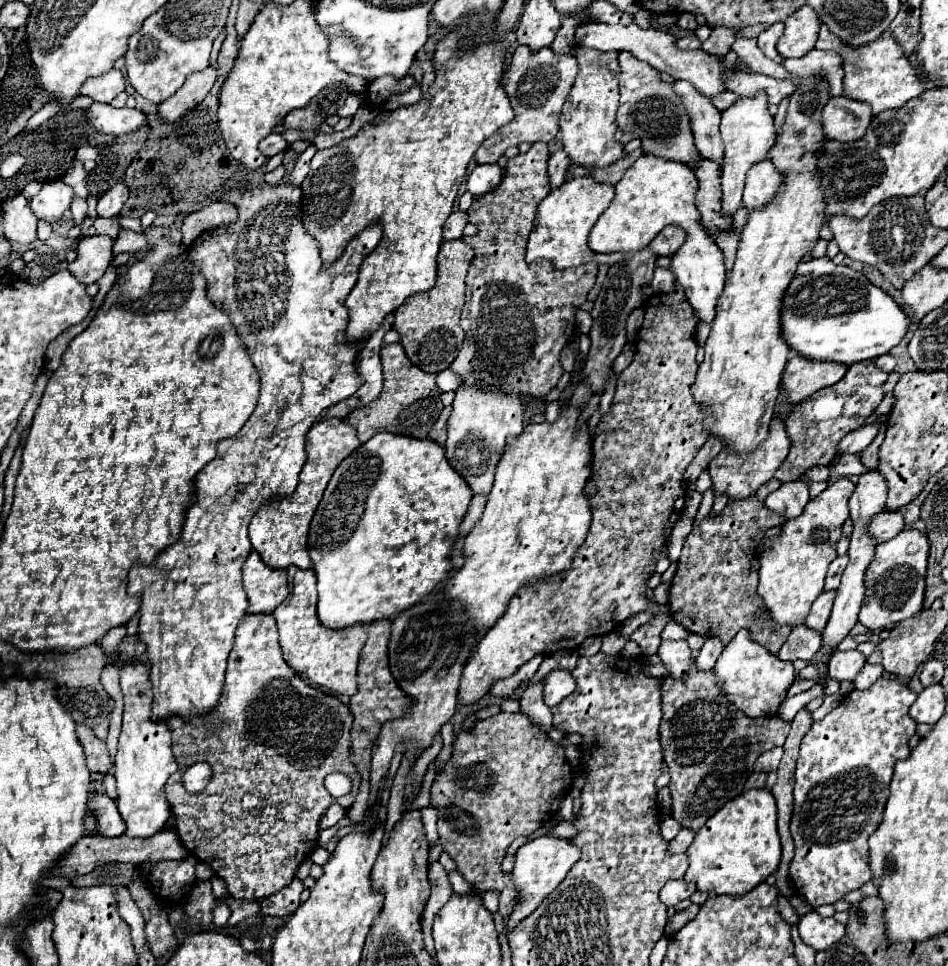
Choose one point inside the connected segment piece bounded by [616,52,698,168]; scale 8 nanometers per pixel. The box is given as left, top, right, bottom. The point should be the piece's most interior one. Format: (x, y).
(643, 96)

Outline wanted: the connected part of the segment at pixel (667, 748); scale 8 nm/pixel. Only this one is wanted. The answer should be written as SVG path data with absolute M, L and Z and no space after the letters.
M696 666L690 668L690 676L686 678L686 682L664 678L662 712L664 716L660 724L660 742L664 750L664 762L672 776L670 778L672 814L682 826L694 830L700 830L714 812L718 812L728 800L736 798L742 792L746 778L752 774L752 766L756 758L766 750L782 746L790 732L790 724L784 722L780 716L750 718L744 712L740 712L736 706L732 706L726 700L726 696L716 686L714 672L712 670L702 672Z

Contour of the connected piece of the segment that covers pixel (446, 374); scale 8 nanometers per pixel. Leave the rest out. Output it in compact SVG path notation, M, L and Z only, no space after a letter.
M448 368L448 370L442 370L442 372L438 374L436 384L438 384L438 388L440 388L442 392L448 392L448 390L456 390L456 388L460 388L460 380L458 380L458 376L456 376L450 368Z

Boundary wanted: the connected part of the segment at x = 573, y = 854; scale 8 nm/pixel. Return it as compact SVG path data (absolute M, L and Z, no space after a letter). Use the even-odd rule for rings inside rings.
M540 836L540 838L526 842L524 846L520 846L516 850L514 868L510 872L512 882L518 890L518 896L516 896L516 904L510 912L510 916L506 918L506 930L512 932L526 916L530 916L538 908L538 904L546 898L546 894L550 894L564 880L564 876L568 874L572 864L578 862L578 860L580 860L578 848L572 846L568 840L562 840L562 838Z

